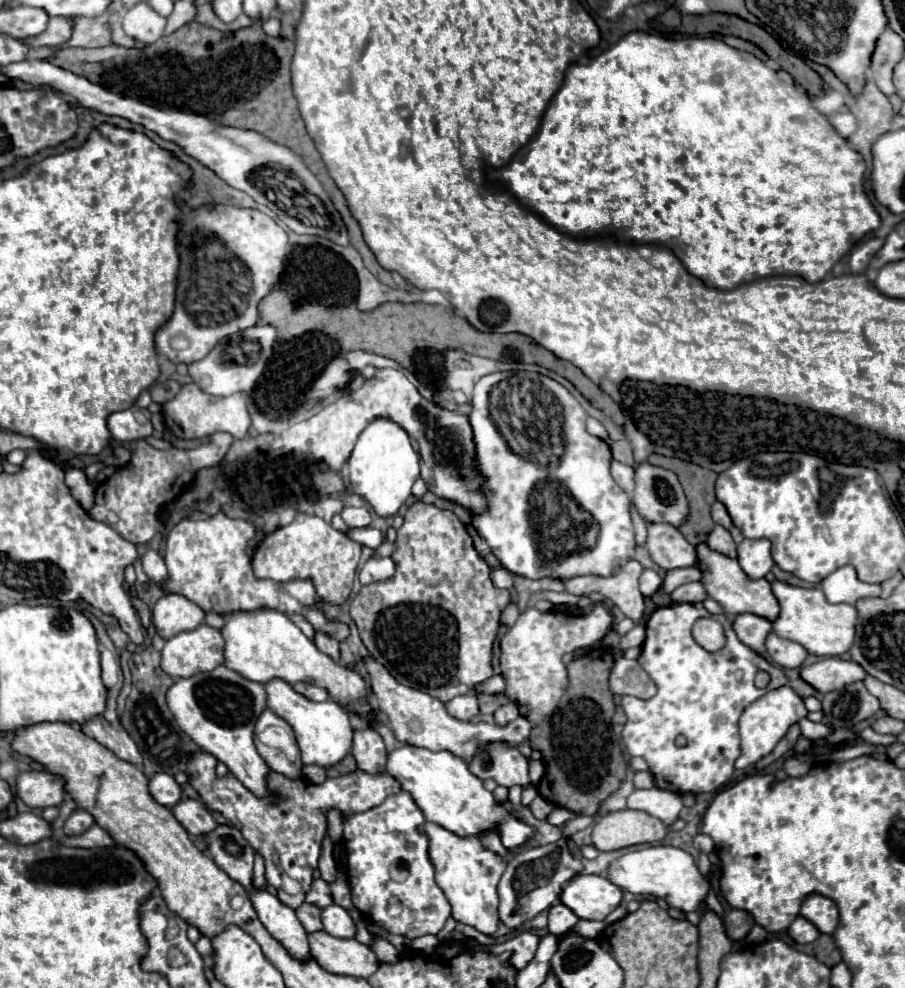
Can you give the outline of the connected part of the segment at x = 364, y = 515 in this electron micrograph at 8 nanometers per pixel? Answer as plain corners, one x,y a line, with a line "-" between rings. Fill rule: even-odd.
343,508
341,516
351,528
365,528
371,524
371,512
367,508

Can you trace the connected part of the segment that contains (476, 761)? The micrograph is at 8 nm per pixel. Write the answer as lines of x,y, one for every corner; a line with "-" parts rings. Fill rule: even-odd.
489,744
483,752
475,754
475,758
469,762
469,768
481,780
493,778
499,786
505,788
531,786
529,762
517,748
507,744

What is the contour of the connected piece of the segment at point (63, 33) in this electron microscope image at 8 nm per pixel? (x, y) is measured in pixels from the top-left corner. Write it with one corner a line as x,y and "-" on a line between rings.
55,16
49,20
47,30
39,36
27,38
29,46
59,46
71,38
71,18

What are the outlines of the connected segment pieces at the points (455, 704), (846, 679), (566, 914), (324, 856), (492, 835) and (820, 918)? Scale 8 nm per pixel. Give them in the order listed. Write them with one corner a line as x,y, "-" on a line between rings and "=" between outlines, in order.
457,696
445,704
447,712
457,720
473,720
479,716
479,700
477,696
=
823,658
815,664
801,668
801,678
821,694
839,690
857,680
863,680
863,676
865,672
859,664
855,664
853,660
841,660
841,658
=
555,904
549,908
549,932
555,936
561,936
565,932
569,932
575,924
579,922
579,918
563,904
=
325,834
323,848
321,848
321,858
319,858
319,872
325,882
335,882
337,880
337,862
333,858
333,840
329,834
=
483,832
483,834
479,834
479,840
481,840
487,848
491,848
493,852
497,852
497,854
501,854
501,856
507,856
507,854
509,854
509,850
503,848
497,832
=
811,894
801,906
801,914
817,926
821,934
833,934
839,924
839,910
831,898
821,894

